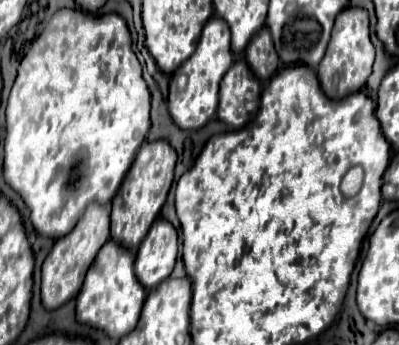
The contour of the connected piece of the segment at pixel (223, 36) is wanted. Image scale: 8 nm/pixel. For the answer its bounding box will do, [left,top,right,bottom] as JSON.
[169,16,233,130]

